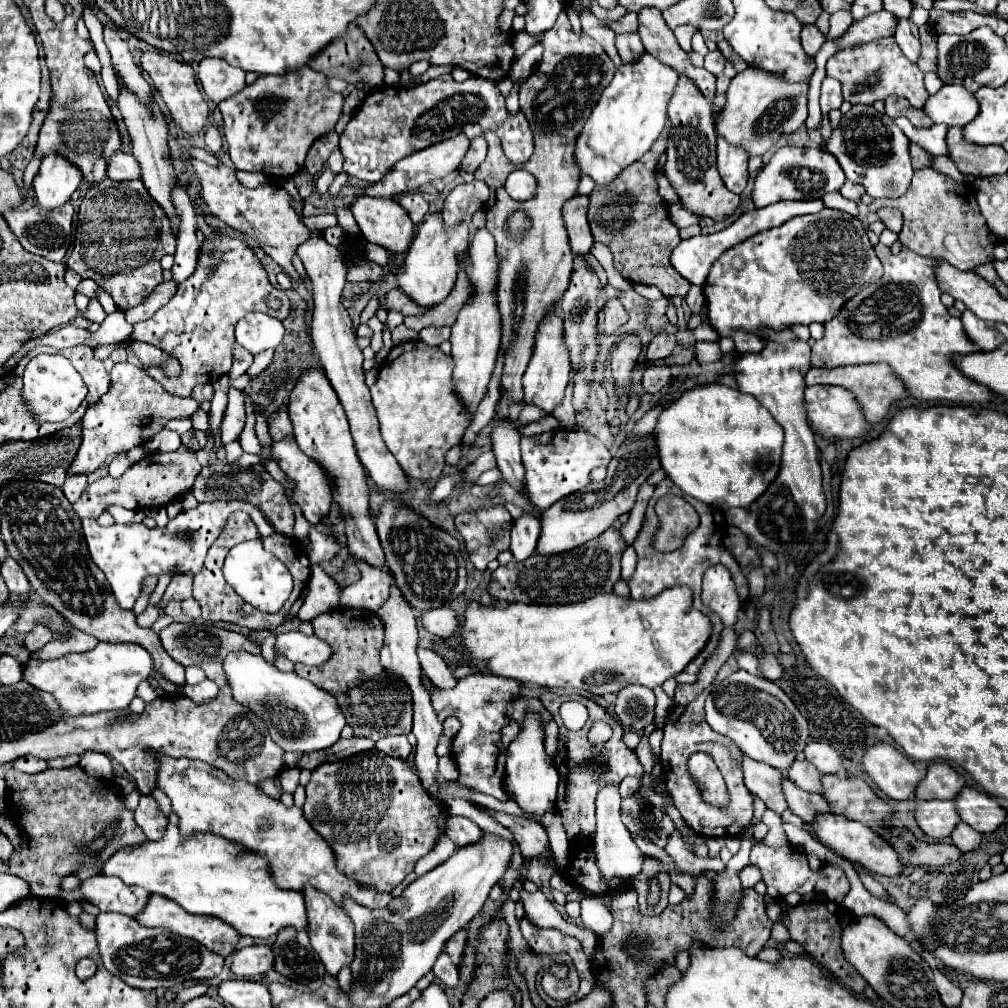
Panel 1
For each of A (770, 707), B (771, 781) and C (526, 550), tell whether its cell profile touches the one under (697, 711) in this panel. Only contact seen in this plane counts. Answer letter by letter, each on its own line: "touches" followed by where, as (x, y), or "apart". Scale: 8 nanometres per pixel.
A: touches (711, 726)
B: touches (743, 777)
C: apart

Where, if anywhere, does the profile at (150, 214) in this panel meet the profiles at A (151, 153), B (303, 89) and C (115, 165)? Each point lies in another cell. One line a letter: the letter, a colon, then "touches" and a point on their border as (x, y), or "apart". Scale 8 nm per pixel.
A: touches (159, 205)
B: apart
C: touches (123, 180)

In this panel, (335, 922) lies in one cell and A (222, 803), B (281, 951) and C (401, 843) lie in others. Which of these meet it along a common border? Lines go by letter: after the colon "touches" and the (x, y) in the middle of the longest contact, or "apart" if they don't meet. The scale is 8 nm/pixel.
A: touches (323, 893)
B: touches (316, 951)
C: apart

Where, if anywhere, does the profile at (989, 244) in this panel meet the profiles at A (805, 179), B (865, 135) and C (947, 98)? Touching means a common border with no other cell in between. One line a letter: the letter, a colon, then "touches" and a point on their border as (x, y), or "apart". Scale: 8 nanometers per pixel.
A: apart
B: touches (900, 195)
C: apart

